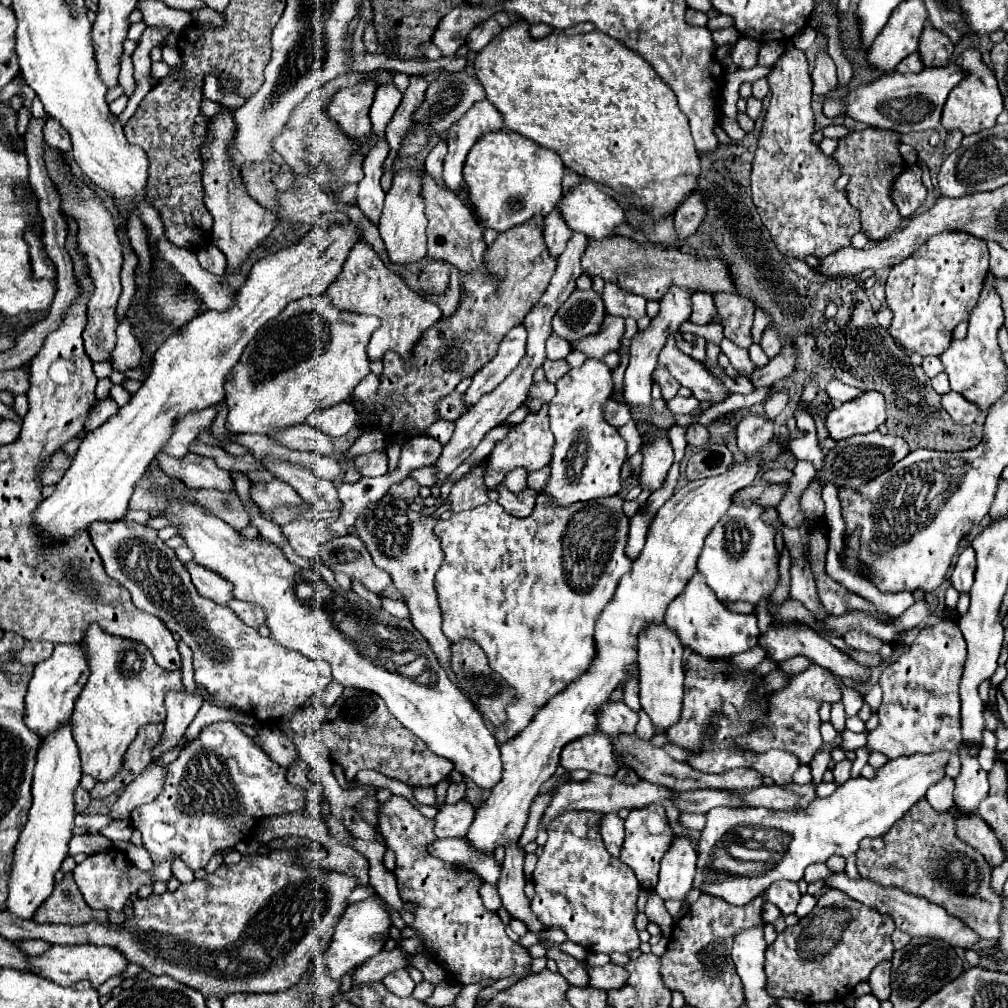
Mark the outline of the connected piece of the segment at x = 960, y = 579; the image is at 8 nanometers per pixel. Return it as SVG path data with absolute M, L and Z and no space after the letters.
M968 544L962 554L958 556L958 562L954 566L954 572L950 576L952 580L952 586L958 590L958 592L968 592L972 588L972 576L976 572L976 552L974 548Z

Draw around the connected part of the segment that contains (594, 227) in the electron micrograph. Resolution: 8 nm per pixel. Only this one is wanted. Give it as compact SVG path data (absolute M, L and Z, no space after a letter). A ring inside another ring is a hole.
M582 182L580 186L576 186L570 194L564 194L562 200L558 202L558 208L566 220L566 224L570 226L570 230L582 232L592 240L606 240L606 238L614 238L614 230L622 224L626 224L626 216L622 206L608 194L604 194L602 190L598 190L594 184L590 182Z

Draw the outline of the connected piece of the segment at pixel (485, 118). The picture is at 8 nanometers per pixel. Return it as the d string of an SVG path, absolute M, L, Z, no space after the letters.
M476 102L452 128L448 130L448 154L444 158L444 184L450 190L460 190L464 184L462 168L470 148L488 132L502 130L502 114L488 102Z

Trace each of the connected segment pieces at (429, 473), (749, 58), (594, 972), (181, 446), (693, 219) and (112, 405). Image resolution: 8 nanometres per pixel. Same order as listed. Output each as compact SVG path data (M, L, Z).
M424 467L414 470L411 478L416 480L420 486L432 487L436 480L435 475L435 467Z
M740 38L736 44L734 44L734 50L732 50L732 62L738 66L738 68L754 68L756 66L756 56L758 56L758 50L760 50L760 42L758 40L752 40L752 38Z
M606 964L606 966L588 966L588 974L590 974L590 986L592 988L602 988L602 990L616 990L622 988L628 982L628 974L624 972L622 966L616 964Z
M206 408L204 412L190 412L188 416L180 416L180 420L176 420L176 426L172 426L172 436L168 440L168 446L164 446L160 454L168 454L180 460L184 454L188 454L188 446L192 444L192 440L196 440L198 432L202 428L208 428L214 422L214 418L216 418L214 408Z
M692 196L692 198L684 200L680 204L680 208L676 210L676 216L674 216L674 226L676 226L678 238L686 240L688 236L692 236L702 218L704 218L704 202L702 202L702 198Z
M102 398L96 400L92 404L92 408L86 414L86 422L84 422L84 430L86 432L94 432L96 428L100 428L100 424L108 422L112 416L116 416L118 412L118 404L112 398Z

